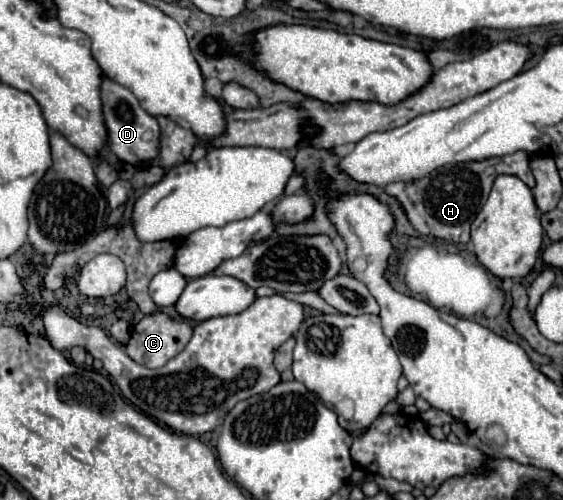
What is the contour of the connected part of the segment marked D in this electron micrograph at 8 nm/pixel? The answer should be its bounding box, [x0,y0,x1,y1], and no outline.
[101,78,159,164]

